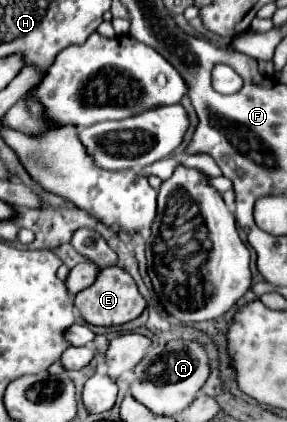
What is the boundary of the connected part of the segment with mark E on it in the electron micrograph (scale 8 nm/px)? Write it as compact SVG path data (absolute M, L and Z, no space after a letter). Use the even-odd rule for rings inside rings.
M114 264L114 266L102 268L96 282L88 290L82 290L82 292L76 294L76 308L80 310L80 314L84 316L84 320L88 324L94 324L94 326L120 326L120 324L126 324L130 320L136 320L144 312L146 300L138 292L136 282L132 280L132 276L124 268Z

